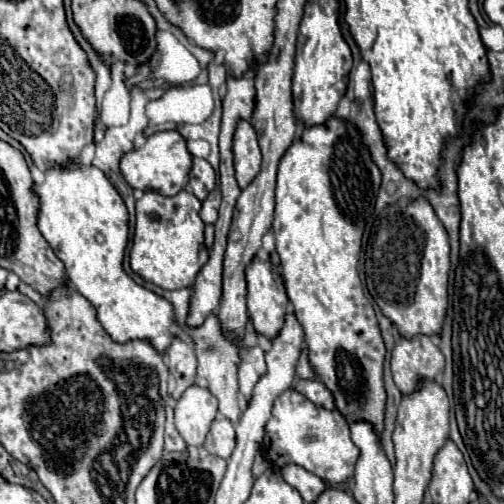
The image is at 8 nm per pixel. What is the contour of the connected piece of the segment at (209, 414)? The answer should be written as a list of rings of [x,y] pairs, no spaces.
[[[197,385],[189,387],[175,407],[175,425],[187,445],[203,447],[207,437],[207,429],[211,429],[211,421],[217,415],[215,397]]]

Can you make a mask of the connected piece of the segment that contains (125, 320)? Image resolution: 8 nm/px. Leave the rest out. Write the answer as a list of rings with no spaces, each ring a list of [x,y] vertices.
[[[81,163],[49,169],[45,181],[35,185],[35,193],[41,201],[37,227],[55,255],[63,261],[67,279],[75,291],[89,299],[97,309],[97,319],[103,329],[117,343],[133,339],[151,341],[151,345],[163,355],[175,339],[171,333],[171,327],[175,325],[175,309],[167,299],[137,285],[125,273],[123,257],[129,237],[129,213],[105,173],[93,165],[85,167]]]

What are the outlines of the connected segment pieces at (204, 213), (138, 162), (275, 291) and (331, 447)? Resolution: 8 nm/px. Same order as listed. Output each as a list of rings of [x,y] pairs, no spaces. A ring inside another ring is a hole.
[[[215,189],[203,201],[203,207],[201,207],[201,213],[199,213],[203,223],[209,223],[209,225],[215,223],[215,217],[219,217],[219,205],[221,205],[221,193],[219,193],[219,189]]]
[[[161,131],[147,137],[147,143],[141,149],[133,149],[121,159],[121,173],[133,189],[157,191],[163,195],[175,195],[187,187],[187,173],[191,171],[191,153],[187,141],[179,131]]]
[[[253,259],[247,267],[247,309],[249,317],[259,335],[275,339],[275,333],[283,327],[289,299],[285,289],[277,281],[279,273],[273,271],[271,263]]]
[[[283,391],[271,409],[271,417],[265,425],[265,437],[261,443],[261,455],[271,469],[283,469],[283,465],[299,465],[313,475],[321,477],[329,485],[339,485],[351,481],[355,473],[355,461],[359,459],[359,449],[351,441],[349,425],[335,409],[323,409],[307,401],[299,391]]]

